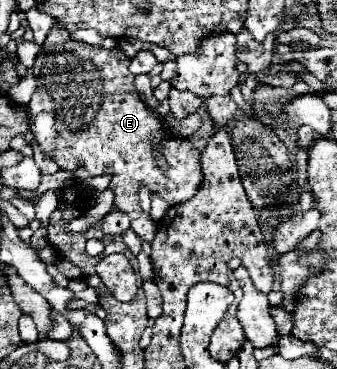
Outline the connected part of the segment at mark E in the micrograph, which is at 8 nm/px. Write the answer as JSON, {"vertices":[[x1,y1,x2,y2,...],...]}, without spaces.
{"vertices":[[56,22,56,28,52,28,52,32,46,36,42,50,38,52,34,68,32,68,38,86,28,104,28,108,32,110,30,130,32,130,38,146,42,148,42,152,46,156,54,156,54,160,58,162,58,166,62,170,72,172,78,168,80,162,92,174,104,174,108,168,114,168,114,176,112,176,112,184,110,184,110,190,114,190,114,194,116,194,114,208,126,212,132,218,130,228,142,240,152,240,154,238,154,222,140,208,140,202,138,202,140,184,146,184,152,192,158,192,170,204,182,204,182,202,190,200,198,192,200,180,202,180,200,150,196,150,188,140,166,138,162,142,162,154,166,156,170,170,162,172,156,166,150,138,160,134,162,122,158,118,154,118,150,114,148,106,140,100,140,94,134,88,134,74,128,70,128,64,130,64,130,58,120,48,106,50,100,46,76,42,70,38,64,24]]}

